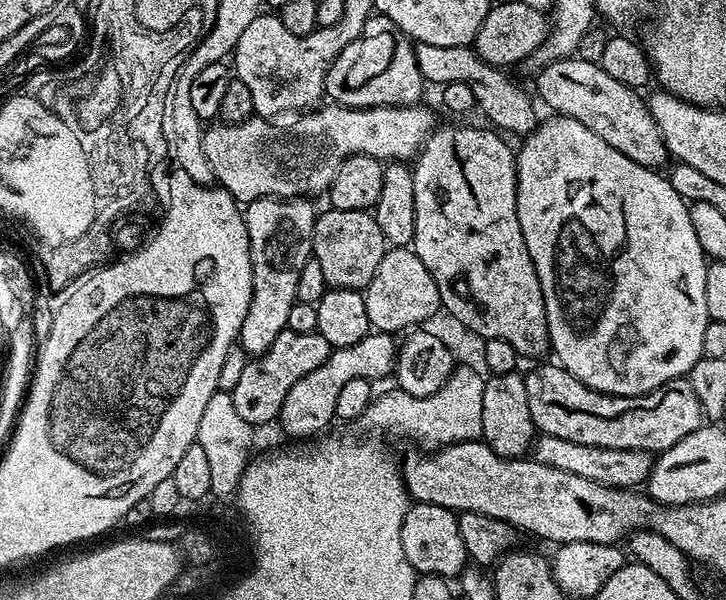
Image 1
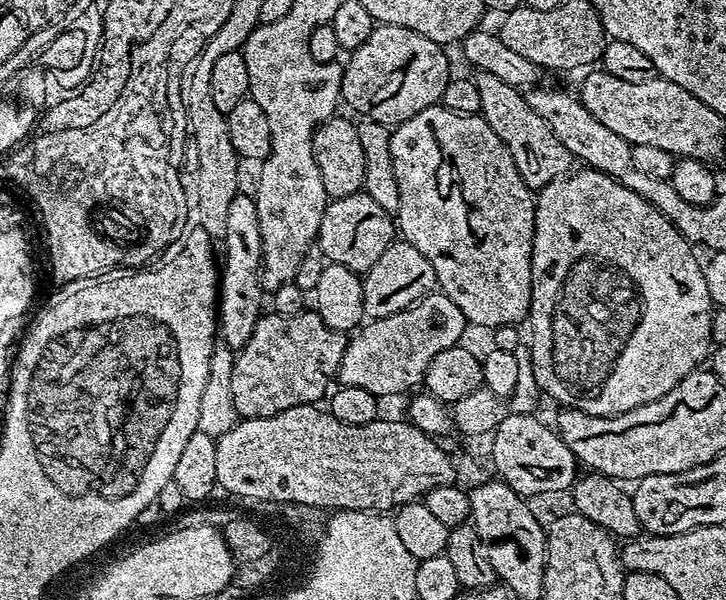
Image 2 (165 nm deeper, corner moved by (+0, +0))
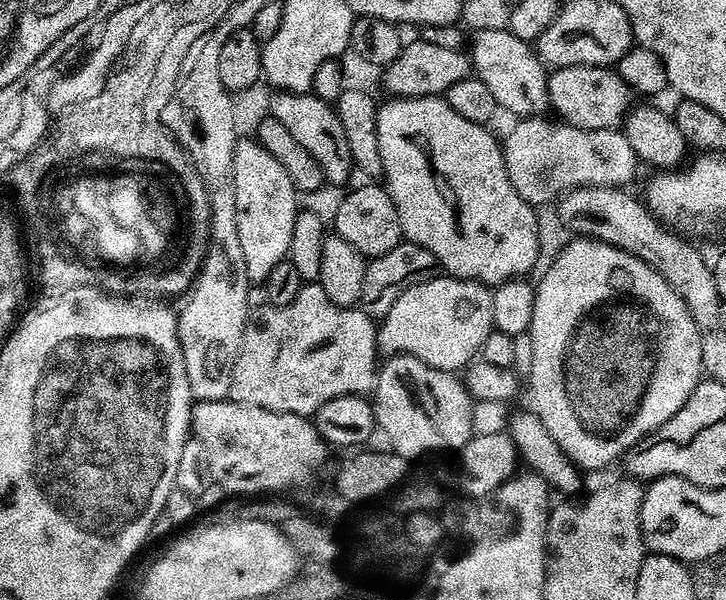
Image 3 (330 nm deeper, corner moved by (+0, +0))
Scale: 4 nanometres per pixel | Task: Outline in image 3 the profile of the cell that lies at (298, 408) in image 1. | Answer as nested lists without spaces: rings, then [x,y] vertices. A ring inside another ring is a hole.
[[[437,274],[432,280],[410,286],[379,321],[376,330],[379,355],[413,356],[453,374],[467,369],[479,357],[482,342],[494,331],[492,294],[489,285],[447,274]]]

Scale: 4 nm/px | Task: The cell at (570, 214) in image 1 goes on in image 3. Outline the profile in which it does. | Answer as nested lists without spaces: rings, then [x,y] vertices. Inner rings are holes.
[[[575,238],[552,260],[552,265],[544,272],[544,277],[540,281],[535,281],[534,287],[536,297],[534,298],[534,318],[530,335],[532,337],[532,365],[526,374],[526,396],[532,399],[531,411],[536,413],[538,418],[542,418],[542,426],[550,430],[550,438],[562,446],[562,450],[572,459],[577,468],[587,470],[587,468],[608,468],[612,463],[619,461],[631,448],[635,448],[639,440],[644,439],[662,422],[674,418],[678,410],[690,398],[690,394],[700,385],[704,367],[702,366],[702,342],[698,338],[698,326],[694,326],[694,318],[682,302],[682,298],[658,274],[647,264],[645,260],[639,260],[634,254],[624,252],[616,248],[613,244],[608,244],[605,240],[595,238]]]

